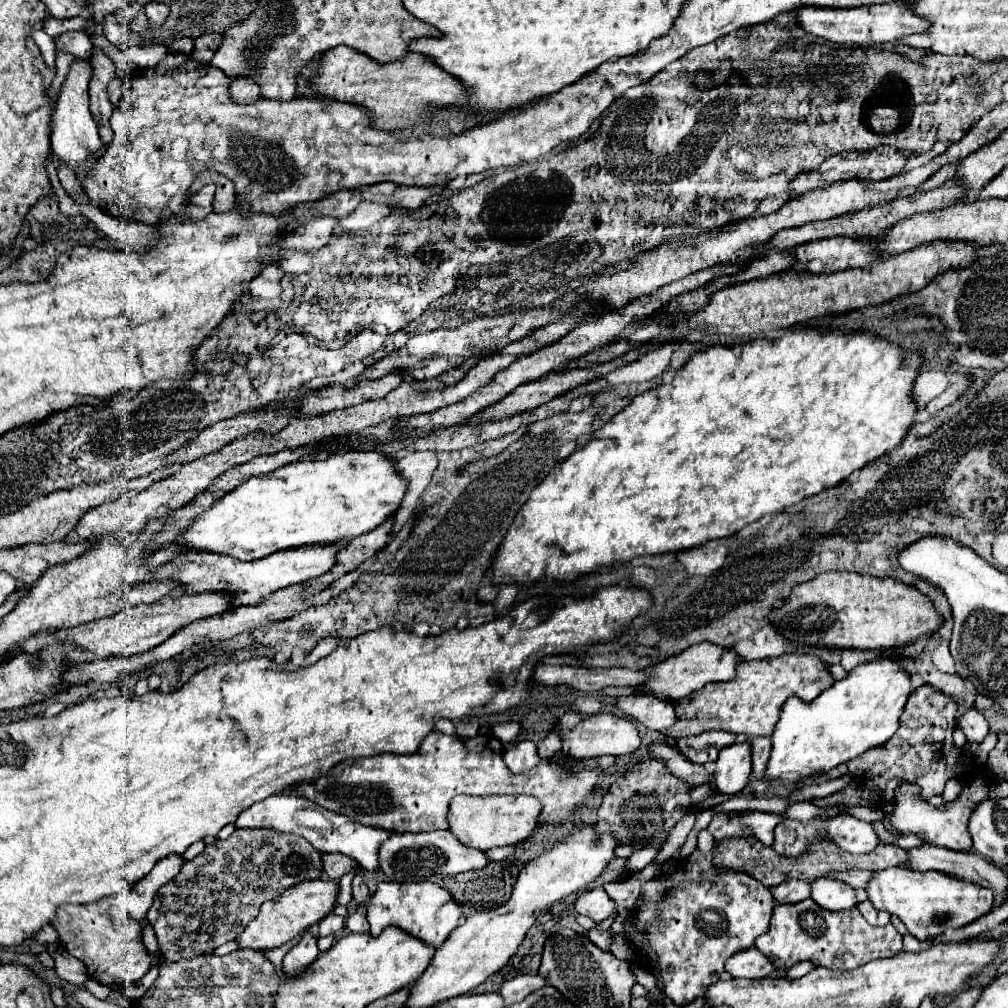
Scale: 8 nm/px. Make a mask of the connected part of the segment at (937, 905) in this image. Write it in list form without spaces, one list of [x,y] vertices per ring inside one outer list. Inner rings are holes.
[[[895,866],[875,872],[875,876],[865,886],[869,902],[877,910],[885,910],[897,916],[909,934],[925,942],[937,938],[949,928],[961,928],[977,918],[985,916],[993,908],[993,890],[981,888],[971,882],[957,880],[941,872],[917,872],[905,866]]]

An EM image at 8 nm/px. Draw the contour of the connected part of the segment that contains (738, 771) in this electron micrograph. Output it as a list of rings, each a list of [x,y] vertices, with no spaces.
[[[749,740],[735,742],[719,752],[715,770],[715,784],[717,790],[725,796],[739,794],[751,776],[751,744]]]

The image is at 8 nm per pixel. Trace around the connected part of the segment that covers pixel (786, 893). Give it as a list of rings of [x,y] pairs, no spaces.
[[[787,880],[779,886],[775,886],[773,890],[773,898],[779,902],[779,904],[795,904],[795,902],[801,902],[809,896],[809,882],[801,882],[801,880]]]

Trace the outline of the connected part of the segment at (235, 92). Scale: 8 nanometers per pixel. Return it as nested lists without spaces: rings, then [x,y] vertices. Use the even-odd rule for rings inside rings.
[[[237,78],[231,82],[231,98],[239,104],[249,104],[249,102],[255,102],[261,98],[261,92],[259,92],[259,86],[249,80],[249,78]]]

